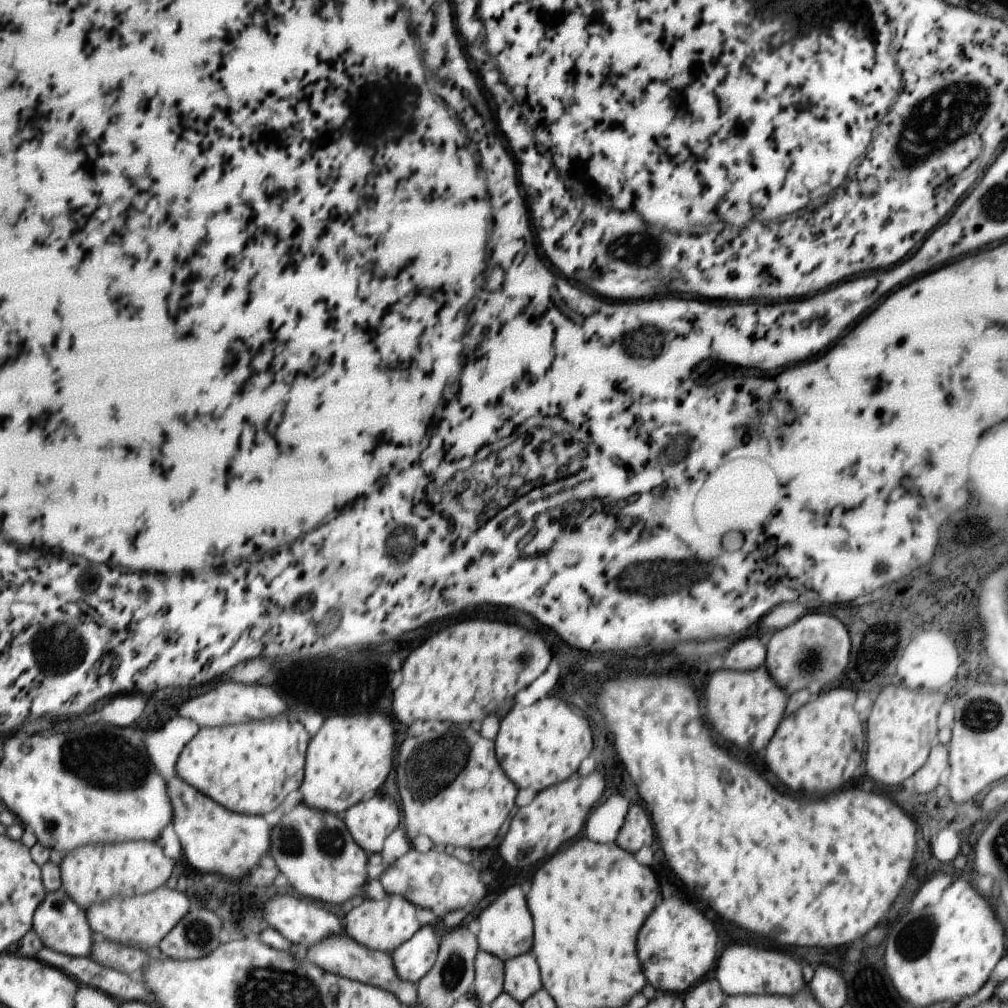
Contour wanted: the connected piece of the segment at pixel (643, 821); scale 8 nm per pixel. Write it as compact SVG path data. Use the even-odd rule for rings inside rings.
M637 804L629 806L615 844L621 846L623 850L635 852L641 846L649 846L651 840L653 840L653 830L651 830L651 824L649 824L647 814Z

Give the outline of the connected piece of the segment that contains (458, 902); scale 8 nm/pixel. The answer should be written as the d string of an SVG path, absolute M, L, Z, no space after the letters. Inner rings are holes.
M434 846L426 852L408 848L394 864L377 876L377 880L386 895L402 896L415 906L429 908L441 918L451 910L468 911L485 896L485 884L479 878L479 870L475 870L471 864L463 864L453 854L443 849L437 850Z

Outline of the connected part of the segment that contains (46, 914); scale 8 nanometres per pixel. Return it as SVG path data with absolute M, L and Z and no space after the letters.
M62 889L57 890L57 892L47 892L45 900L41 902L41 906L37 908L37 912L33 916L33 928L31 930L35 930L44 946L51 948L51 950L77 957L89 957L93 954L93 946L95 946L93 936L96 934L87 920L87 911L83 910Z

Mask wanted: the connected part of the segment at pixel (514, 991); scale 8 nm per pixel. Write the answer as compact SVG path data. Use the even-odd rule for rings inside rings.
M525 952L520 954L520 956L504 961L504 993L512 995L517 1002L527 1001L528 998L537 993L537 990L540 990L542 986L539 964L536 962L536 957L530 952Z

